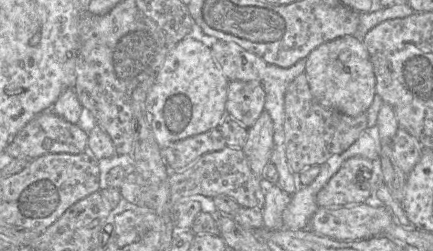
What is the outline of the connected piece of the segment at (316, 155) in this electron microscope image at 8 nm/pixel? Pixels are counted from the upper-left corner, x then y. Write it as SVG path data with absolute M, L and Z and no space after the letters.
M305 73L295 77L285 92L284 144L288 165L299 174L311 165L322 165L330 157L347 150L366 131L365 113L351 116L325 107L314 98Z

